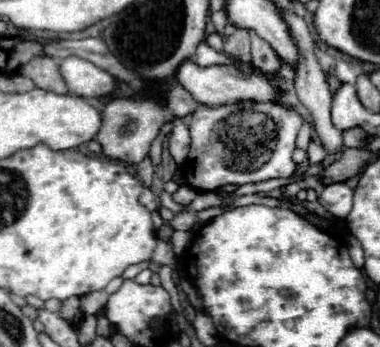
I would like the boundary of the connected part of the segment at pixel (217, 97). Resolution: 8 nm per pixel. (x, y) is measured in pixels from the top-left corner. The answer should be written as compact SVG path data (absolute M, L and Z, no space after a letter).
M192 60L184 62L184 66L180 66L180 70L176 72L176 80L200 102L206 104L210 108L218 108L224 104L240 104L240 102L278 102L278 98L282 96L282 90L270 82L268 78L264 78L262 74L252 72L244 72L242 68L234 66L234 64L224 64L224 66L208 66L208 68L200 68L196 66Z

